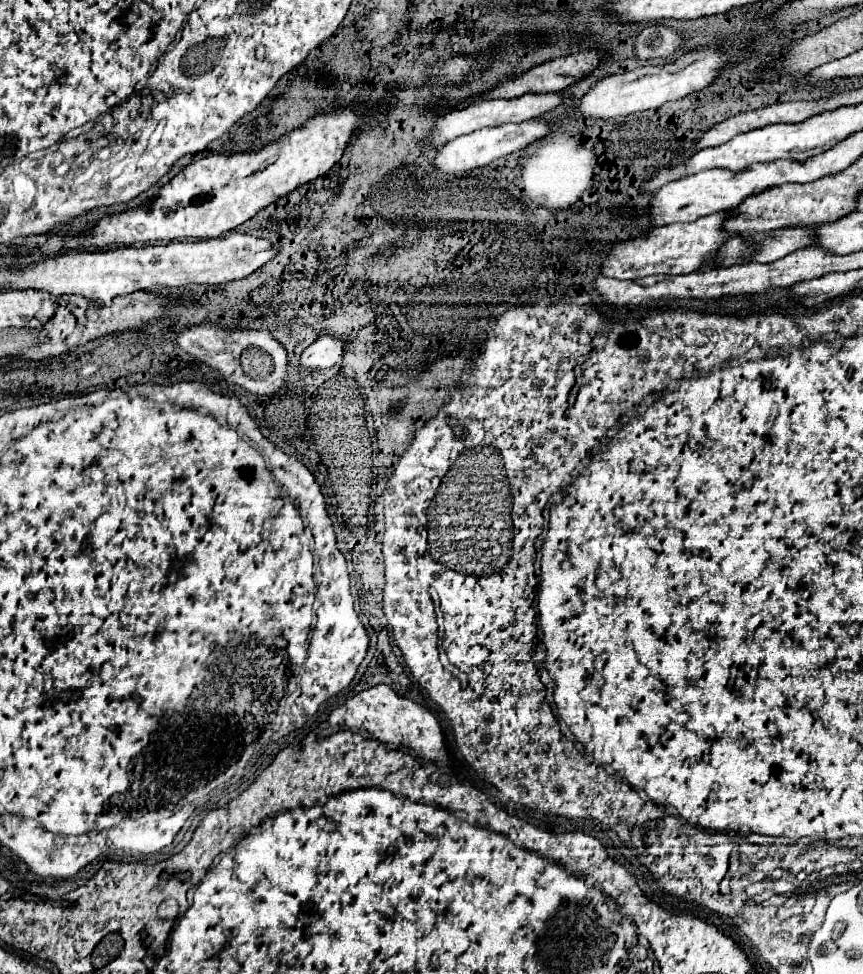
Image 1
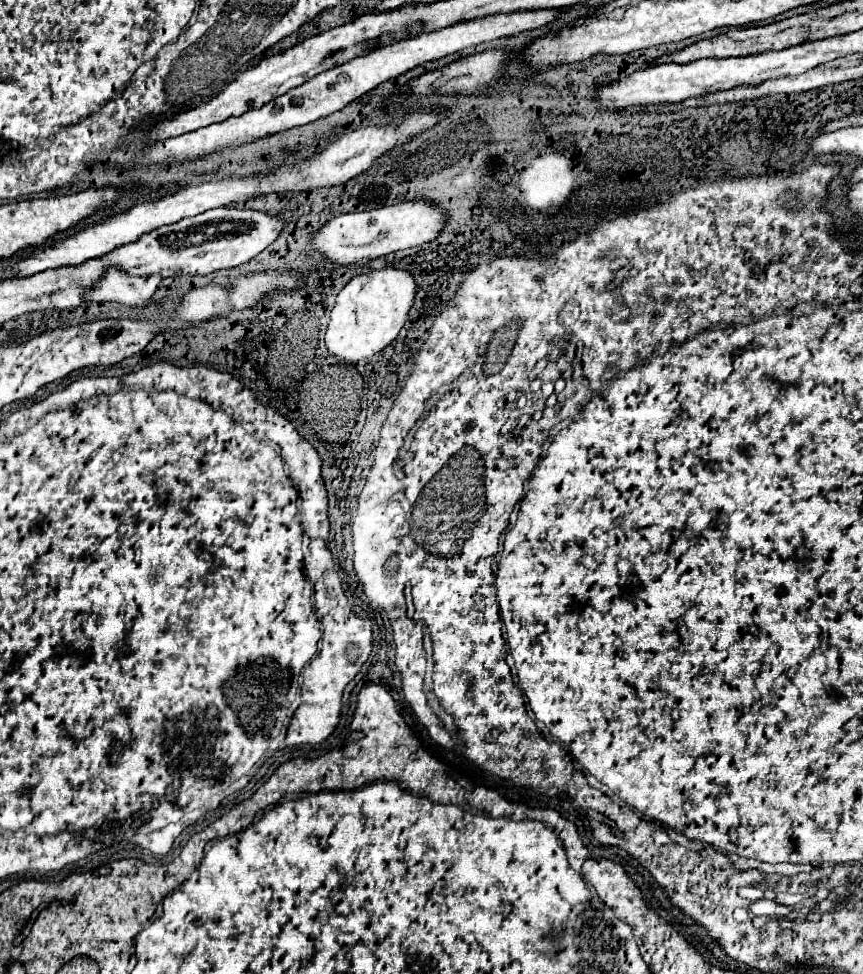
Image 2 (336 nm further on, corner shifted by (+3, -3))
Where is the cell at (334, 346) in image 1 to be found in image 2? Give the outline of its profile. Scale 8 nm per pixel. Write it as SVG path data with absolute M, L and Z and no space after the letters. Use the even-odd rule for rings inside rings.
M385 267L353 277L337 295L331 321L325 333L325 345L331 355L357 363L385 349L401 331L415 297L415 279L395 267Z

